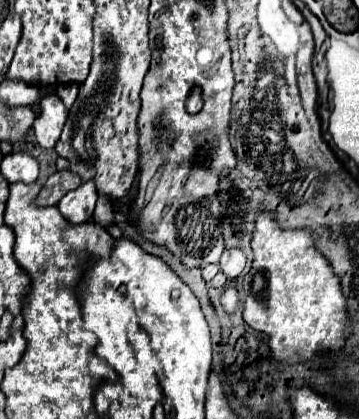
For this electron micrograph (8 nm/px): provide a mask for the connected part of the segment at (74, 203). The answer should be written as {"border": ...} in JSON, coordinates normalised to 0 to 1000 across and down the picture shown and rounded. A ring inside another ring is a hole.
{"border":[[[256,432],[228,437],[217,451],[173,470],[173,480],[162,484],[162,499],[201,537],[223,537],[251,527],[267,494],[267,475],[273,475],[267,442]]]}

